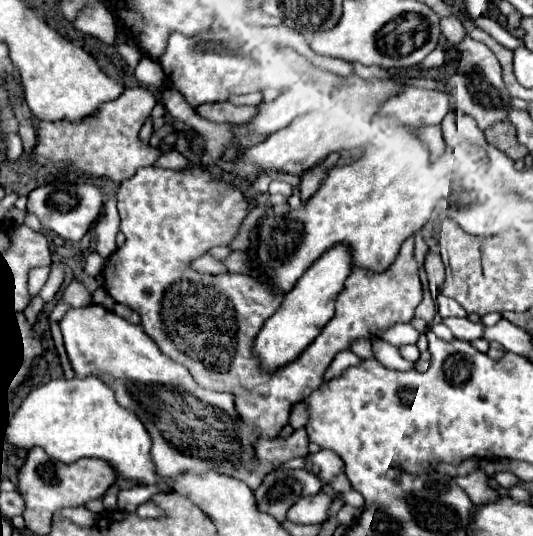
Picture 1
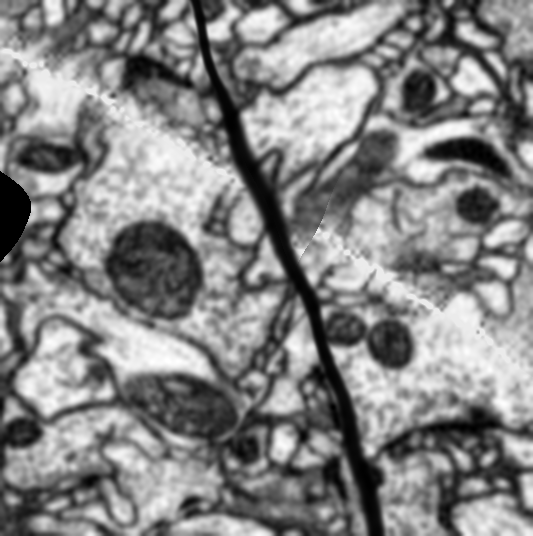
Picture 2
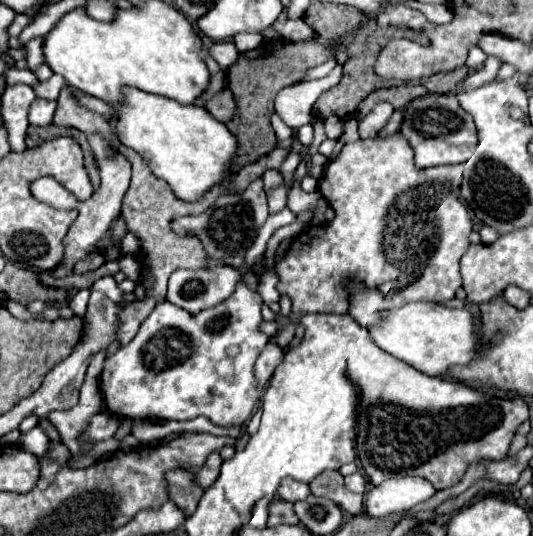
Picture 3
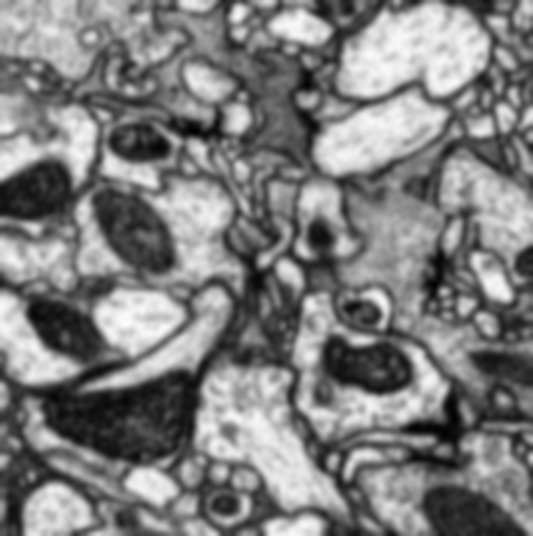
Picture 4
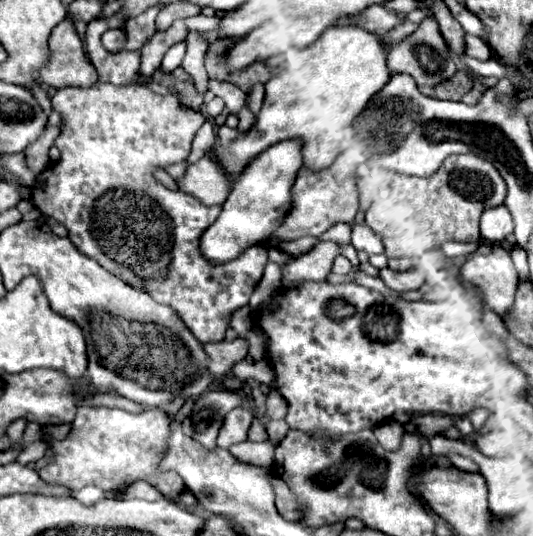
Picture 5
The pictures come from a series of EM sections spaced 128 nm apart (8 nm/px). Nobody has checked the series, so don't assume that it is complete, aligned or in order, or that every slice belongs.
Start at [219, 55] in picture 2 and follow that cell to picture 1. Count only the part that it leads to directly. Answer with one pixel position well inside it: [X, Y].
[227, 112]

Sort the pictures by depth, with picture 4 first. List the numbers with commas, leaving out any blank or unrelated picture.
4, 3, 2, 5, 1

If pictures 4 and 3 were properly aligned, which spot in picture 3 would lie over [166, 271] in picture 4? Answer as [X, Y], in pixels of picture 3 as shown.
[394, 252]

